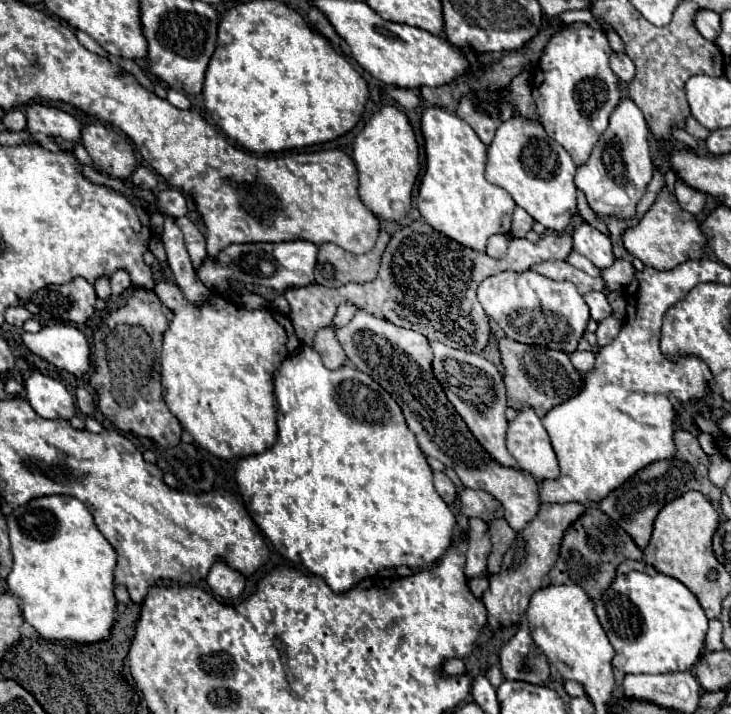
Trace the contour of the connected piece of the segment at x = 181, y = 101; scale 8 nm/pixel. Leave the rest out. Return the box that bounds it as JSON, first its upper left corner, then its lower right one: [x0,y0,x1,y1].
[166,89,190,109]

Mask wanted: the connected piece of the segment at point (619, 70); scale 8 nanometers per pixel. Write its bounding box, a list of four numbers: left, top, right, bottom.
[610,53,636,83]

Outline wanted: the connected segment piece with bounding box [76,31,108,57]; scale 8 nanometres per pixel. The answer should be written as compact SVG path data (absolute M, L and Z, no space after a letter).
M76 31L76 39L88 49L88 51L92 51L92 53L96 53L102 57L107 57L108 54L98 43L88 35L88 33L84 33L84 31Z

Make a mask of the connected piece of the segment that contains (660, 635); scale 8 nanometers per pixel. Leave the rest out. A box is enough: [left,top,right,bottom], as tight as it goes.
[594,571,708,673]

